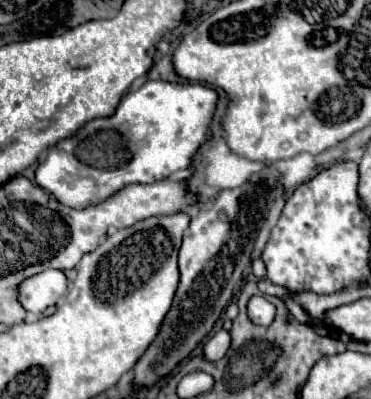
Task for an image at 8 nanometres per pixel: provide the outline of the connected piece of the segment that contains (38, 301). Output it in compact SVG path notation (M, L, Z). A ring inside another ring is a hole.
M47 268L31 278L25 278L17 286L17 296L27 312L41 314L49 306L55 306L67 292L67 278L61 270Z

